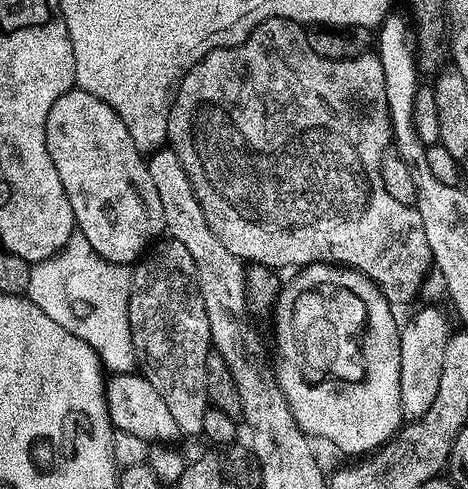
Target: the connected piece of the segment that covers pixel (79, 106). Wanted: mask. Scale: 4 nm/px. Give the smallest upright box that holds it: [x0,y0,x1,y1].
[46,86,165,265]

